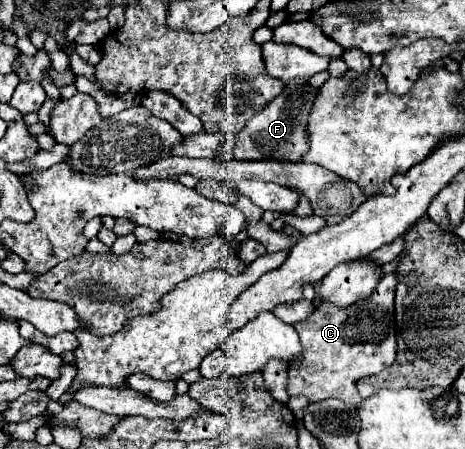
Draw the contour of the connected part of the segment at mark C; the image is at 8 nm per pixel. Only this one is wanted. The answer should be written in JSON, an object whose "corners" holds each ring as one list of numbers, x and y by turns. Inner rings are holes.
{"corners":[[391,273,379,281,369,299,355,303,345,311,337,311,325,301,319,303,307,321,295,325,301,337,303,357,289,363,287,393,291,397,303,395,311,403,335,397,345,403,357,405,361,401,357,381,361,377,369,377,387,369,395,361,397,329,393,321,393,297,395,279]]}

